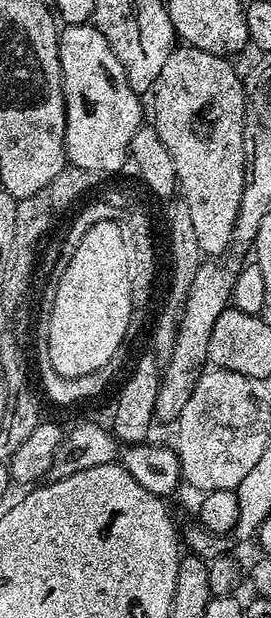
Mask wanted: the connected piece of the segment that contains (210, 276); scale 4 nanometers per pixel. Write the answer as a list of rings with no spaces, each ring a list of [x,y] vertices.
[[[203,262],[196,270],[196,278],[192,278],[192,286],[182,304],[178,322],[178,333],[160,375],[162,381],[156,394],[154,415],[159,421],[176,422],[180,418],[180,410],[192,398],[192,390],[196,390],[196,382],[202,376],[208,364],[208,338],[212,338],[212,326],[216,326],[216,318],[230,304],[230,291],[234,285],[235,269],[225,268],[222,262]]]

